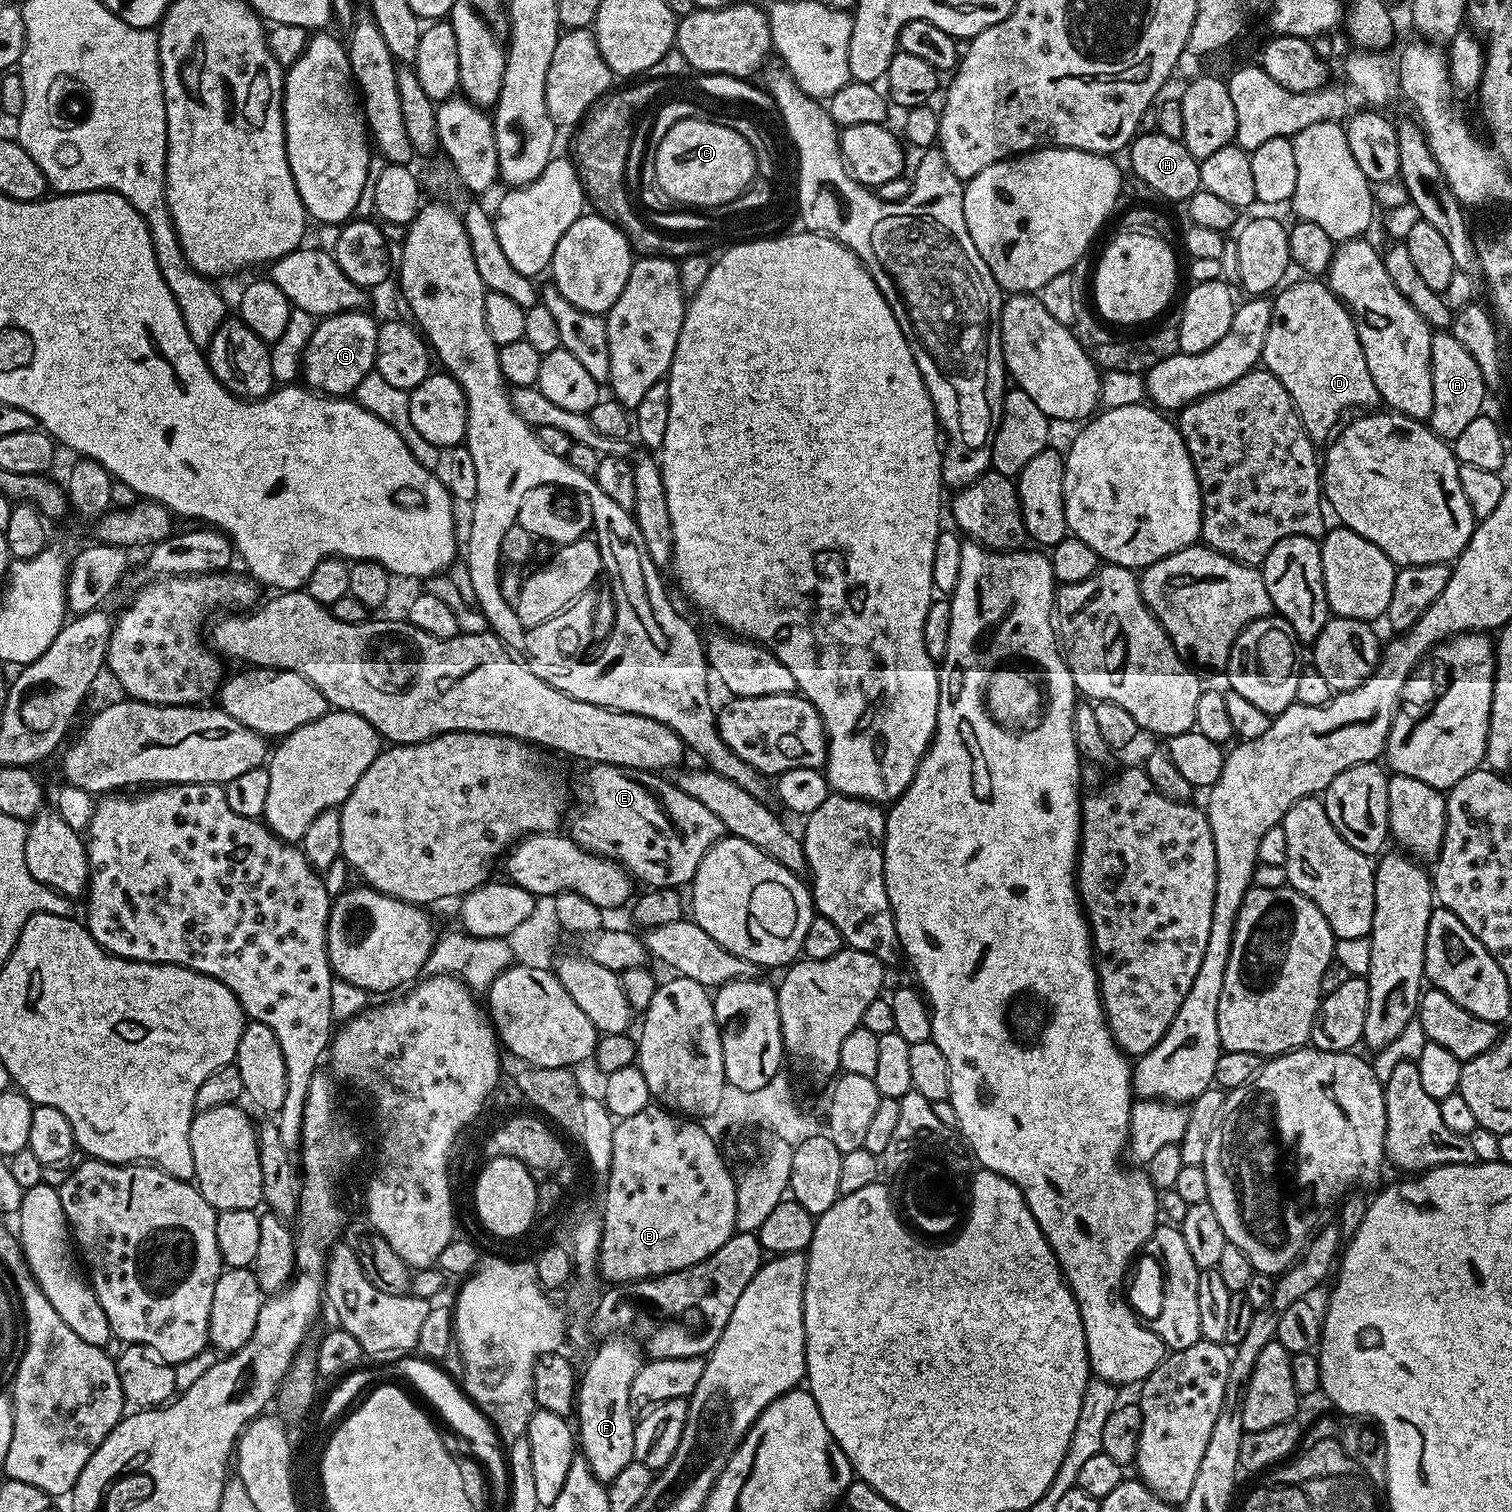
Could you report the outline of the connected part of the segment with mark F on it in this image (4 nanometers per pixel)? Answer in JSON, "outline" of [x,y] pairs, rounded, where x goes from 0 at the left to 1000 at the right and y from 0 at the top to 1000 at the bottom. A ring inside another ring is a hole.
{"outline":[[[402,885],[399,889],[389,899],[389,903],[385,905],[385,909],[382,913],[382,920],[381,922],[381,931],[380,932],[380,938],[384,938],[382,942],[382,958],[389,965],[390,972],[397,980],[404,980],[409,978],[411,972],[414,972],[414,970],[419,965],[419,932],[415,920],[417,914],[419,914],[419,909],[422,909],[425,901],[425,892],[423,888],[415,885]]]}

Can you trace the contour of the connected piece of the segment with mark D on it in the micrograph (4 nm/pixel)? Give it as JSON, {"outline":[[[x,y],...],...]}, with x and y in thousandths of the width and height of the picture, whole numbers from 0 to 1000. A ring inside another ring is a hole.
{"outline":[[[860,185],[862,185],[853,188],[853,190],[847,190],[843,194],[840,218],[837,218],[835,241],[838,245],[843,247],[843,250],[845,250],[845,253],[848,253],[848,255],[851,255],[866,290],[869,292],[874,292],[876,290],[878,292],[884,285],[887,280],[886,274],[891,270],[902,269],[899,271],[907,271],[913,267],[913,263],[909,255],[909,250],[906,250],[906,242],[903,242],[901,226],[898,226],[898,218],[892,202],[881,194],[881,191],[875,185]]]}

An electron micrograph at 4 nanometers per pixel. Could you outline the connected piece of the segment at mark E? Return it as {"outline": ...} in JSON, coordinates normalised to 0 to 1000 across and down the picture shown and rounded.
{"outline":[[[393,505],[388,509],[390,511],[384,519],[386,524],[386,532],[378,540],[378,555],[388,563],[396,563],[403,569],[409,569],[429,588],[449,588],[450,585],[457,585],[466,565],[479,552],[478,544],[475,544],[474,539],[467,536],[462,528],[451,525],[451,522],[448,522],[444,515],[438,516],[438,513],[421,508],[409,508],[405,505]]]}

